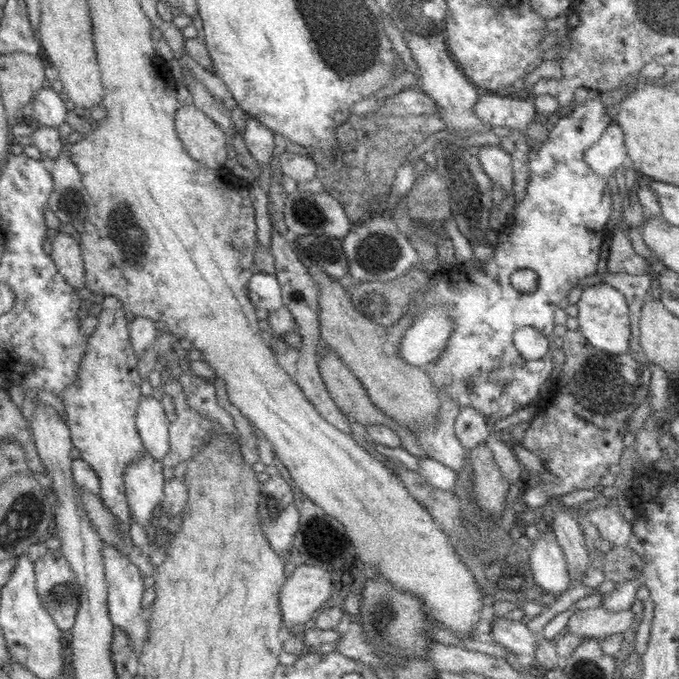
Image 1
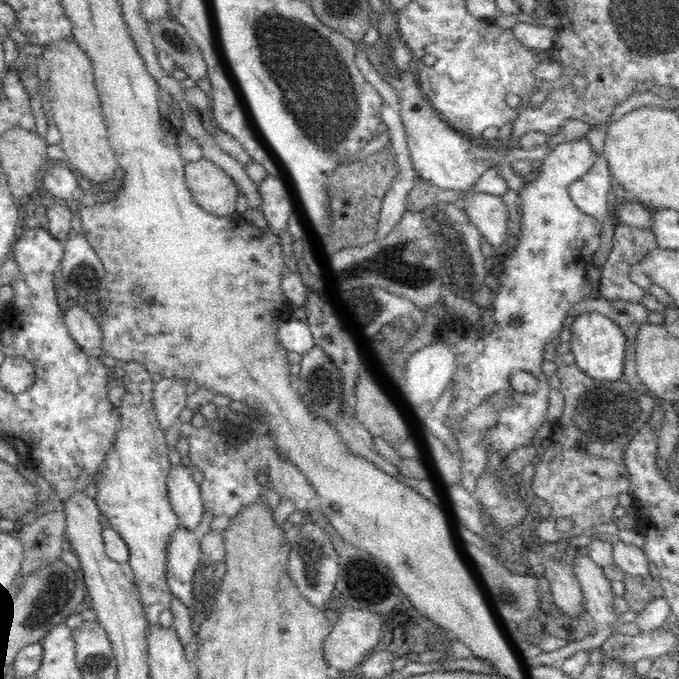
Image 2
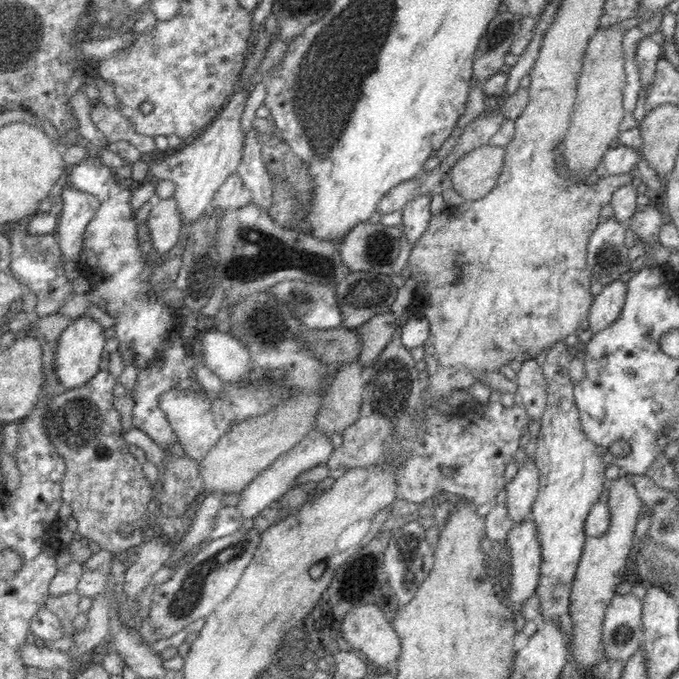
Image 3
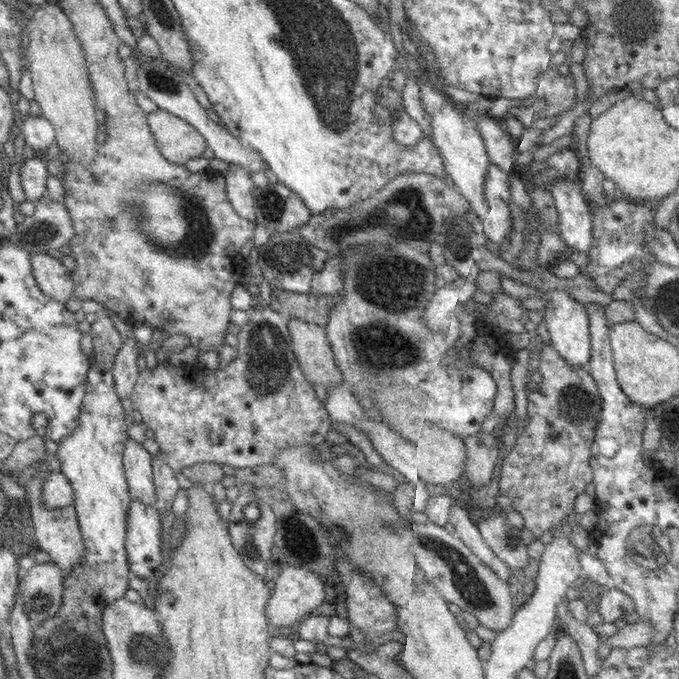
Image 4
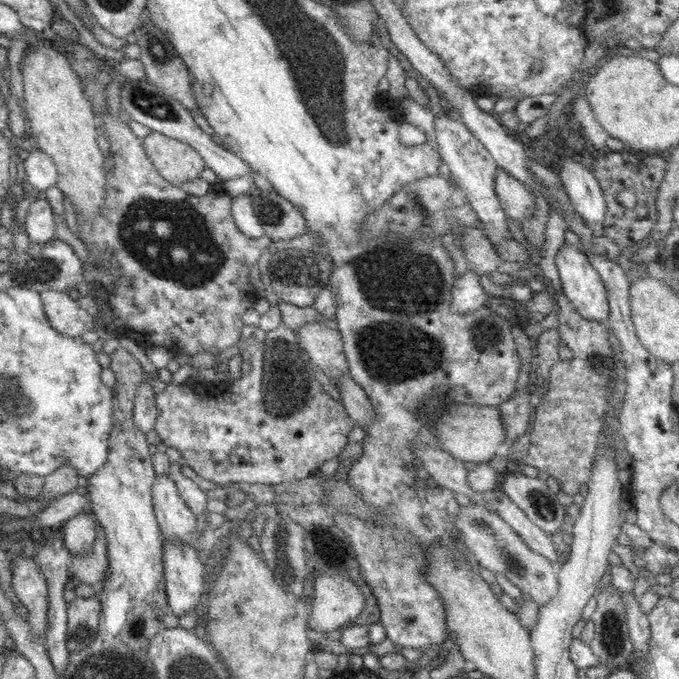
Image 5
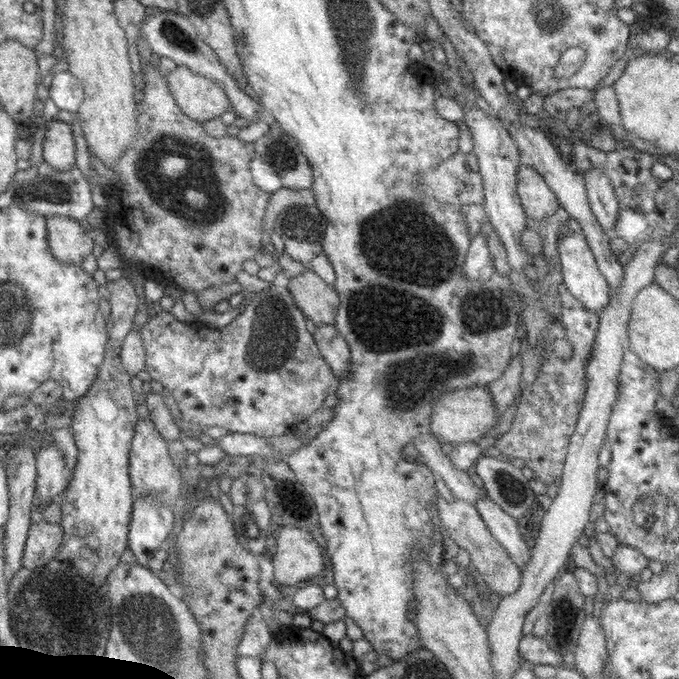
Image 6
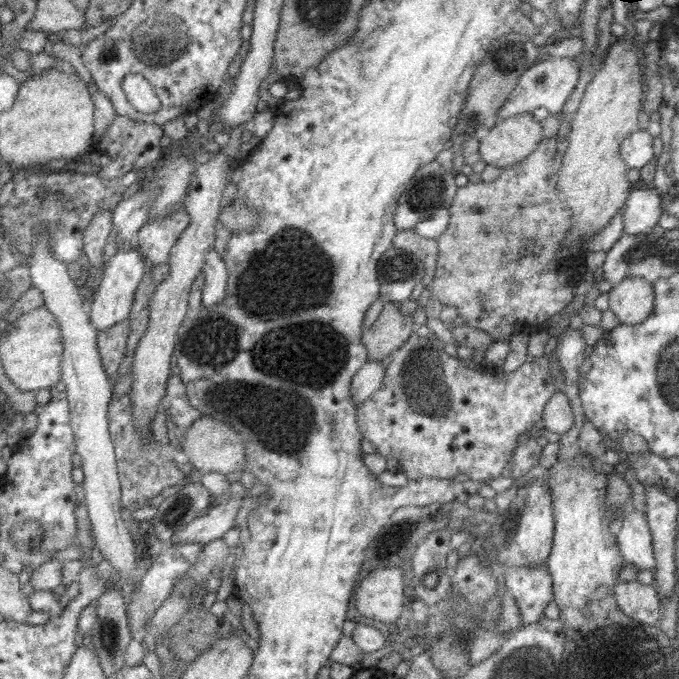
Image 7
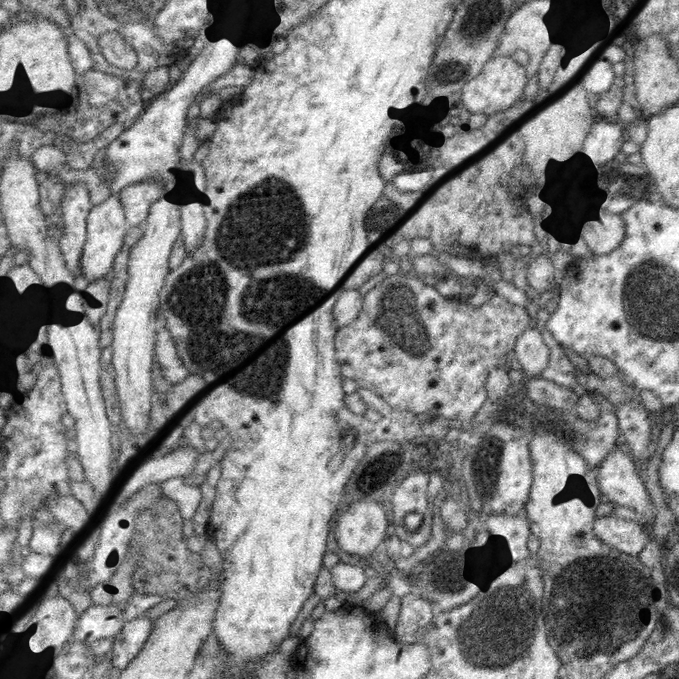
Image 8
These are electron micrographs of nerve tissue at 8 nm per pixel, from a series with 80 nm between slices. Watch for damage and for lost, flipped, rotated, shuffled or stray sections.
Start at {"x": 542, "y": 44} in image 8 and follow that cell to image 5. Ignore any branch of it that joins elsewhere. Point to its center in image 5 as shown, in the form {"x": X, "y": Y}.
{"x": 147, "y": 104}

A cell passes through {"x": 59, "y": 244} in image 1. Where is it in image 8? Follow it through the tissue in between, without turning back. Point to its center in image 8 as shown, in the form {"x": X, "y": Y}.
{"x": 602, "y": 231}

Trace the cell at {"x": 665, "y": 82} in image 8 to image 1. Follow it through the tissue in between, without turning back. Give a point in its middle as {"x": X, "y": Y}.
{"x": 20, "y": 76}

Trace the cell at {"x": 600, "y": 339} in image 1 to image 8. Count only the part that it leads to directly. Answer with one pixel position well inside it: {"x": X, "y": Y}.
{"x": 108, "y": 224}

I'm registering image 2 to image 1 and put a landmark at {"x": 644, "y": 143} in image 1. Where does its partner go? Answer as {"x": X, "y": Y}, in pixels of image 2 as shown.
{"x": 633, "y": 169}

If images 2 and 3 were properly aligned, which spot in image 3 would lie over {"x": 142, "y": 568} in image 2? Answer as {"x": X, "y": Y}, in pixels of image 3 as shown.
{"x": 570, "y": 546}

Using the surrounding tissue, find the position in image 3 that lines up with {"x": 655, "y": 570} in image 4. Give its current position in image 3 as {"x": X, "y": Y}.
{"x": 1, "y": 587}

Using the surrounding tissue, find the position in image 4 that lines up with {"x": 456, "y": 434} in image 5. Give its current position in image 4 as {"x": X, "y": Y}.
{"x": 427, "y": 459}

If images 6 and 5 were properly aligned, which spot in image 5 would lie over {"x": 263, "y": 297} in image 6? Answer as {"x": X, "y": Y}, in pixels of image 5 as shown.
{"x": 266, "y": 346}

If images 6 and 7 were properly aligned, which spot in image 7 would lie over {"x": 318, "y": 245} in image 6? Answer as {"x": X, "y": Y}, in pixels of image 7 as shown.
{"x": 379, "y": 287}

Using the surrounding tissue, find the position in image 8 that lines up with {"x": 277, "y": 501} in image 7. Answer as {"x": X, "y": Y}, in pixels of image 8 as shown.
{"x": 250, "y": 439}

